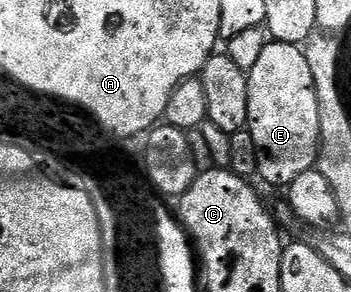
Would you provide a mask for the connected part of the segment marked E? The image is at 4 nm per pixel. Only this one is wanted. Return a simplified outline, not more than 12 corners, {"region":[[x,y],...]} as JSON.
{"region":[[269,42],[247,73],[258,175],[289,186],[319,158],[303,48]]}

